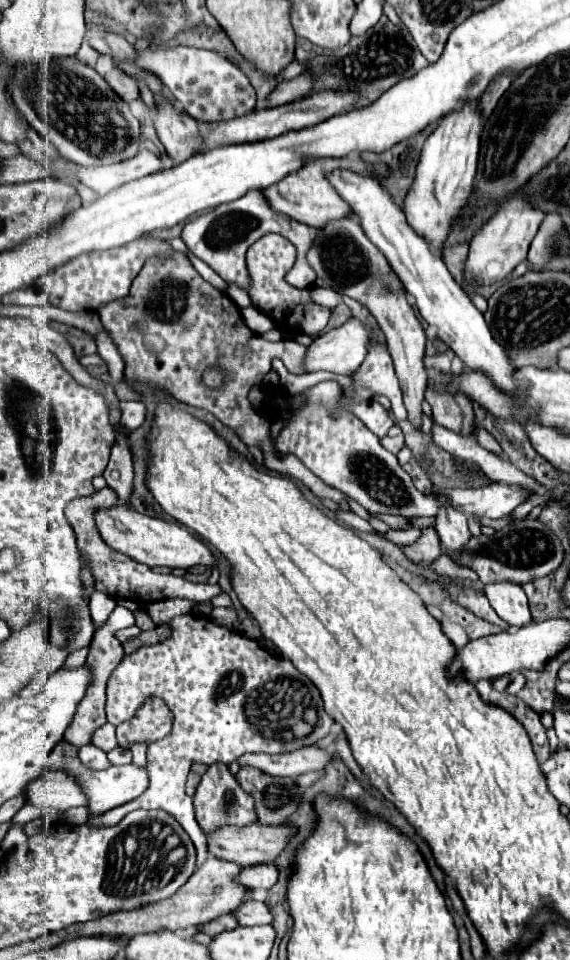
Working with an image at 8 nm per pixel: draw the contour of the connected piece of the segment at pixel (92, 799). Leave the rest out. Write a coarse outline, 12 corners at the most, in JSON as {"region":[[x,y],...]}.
{"region":[[64,738],[50,752],[66,768],[98,816],[148,788],[148,774],[134,764],[108,770],[82,768],[80,748]]}

